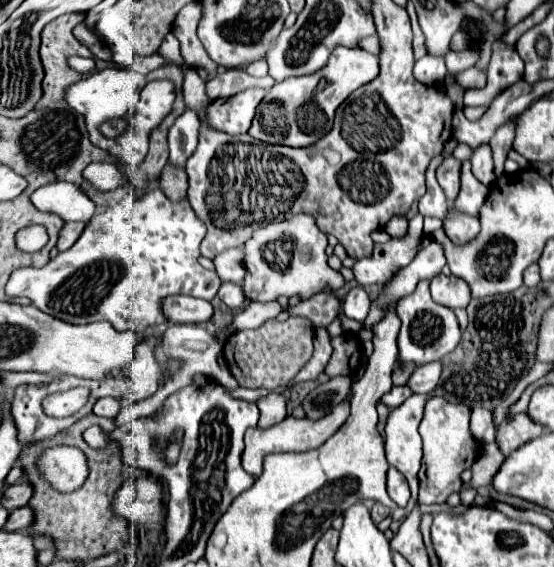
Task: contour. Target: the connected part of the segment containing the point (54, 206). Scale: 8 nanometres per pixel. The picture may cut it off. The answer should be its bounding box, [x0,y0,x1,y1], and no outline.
[32,181,96,221]

